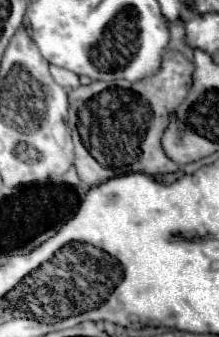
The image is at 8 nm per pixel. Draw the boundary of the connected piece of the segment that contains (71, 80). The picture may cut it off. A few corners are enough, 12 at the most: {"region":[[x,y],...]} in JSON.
{"region":[[51,65],[51,75],[61,87],[81,85],[75,73]]}

